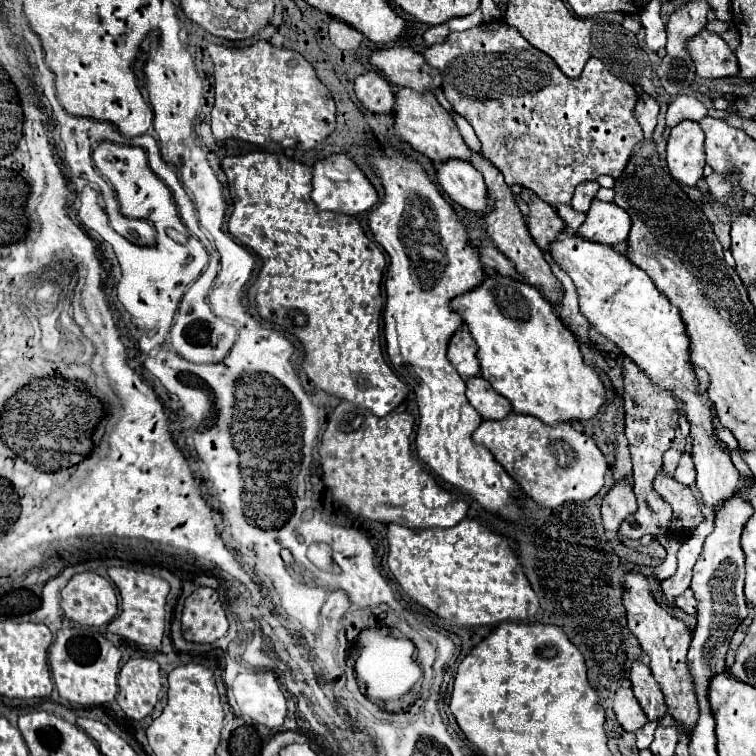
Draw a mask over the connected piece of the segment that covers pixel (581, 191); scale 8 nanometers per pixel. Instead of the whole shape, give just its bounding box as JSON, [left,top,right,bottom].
[571,181,599,211]

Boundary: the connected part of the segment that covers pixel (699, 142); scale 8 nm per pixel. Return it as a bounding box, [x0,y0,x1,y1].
[667,121,703,187]

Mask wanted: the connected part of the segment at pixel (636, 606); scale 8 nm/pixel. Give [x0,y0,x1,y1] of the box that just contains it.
[623,573,699,731]

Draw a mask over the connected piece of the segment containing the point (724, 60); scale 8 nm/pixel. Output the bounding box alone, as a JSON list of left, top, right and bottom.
[687,29,739,79]

